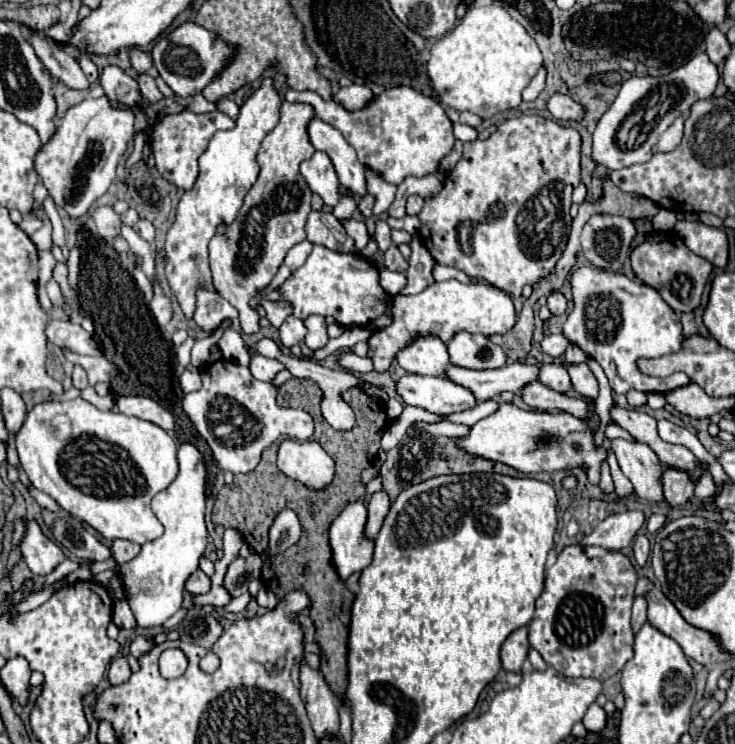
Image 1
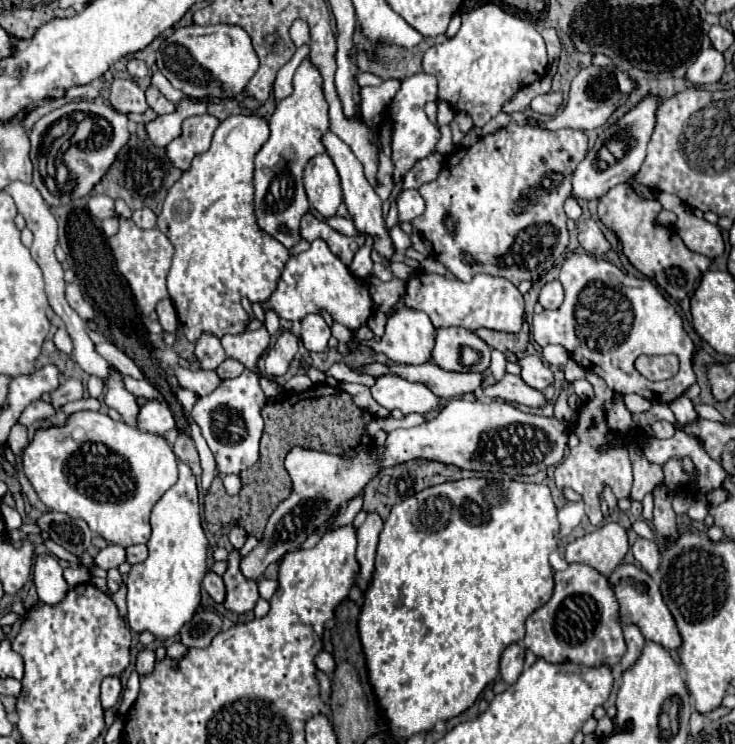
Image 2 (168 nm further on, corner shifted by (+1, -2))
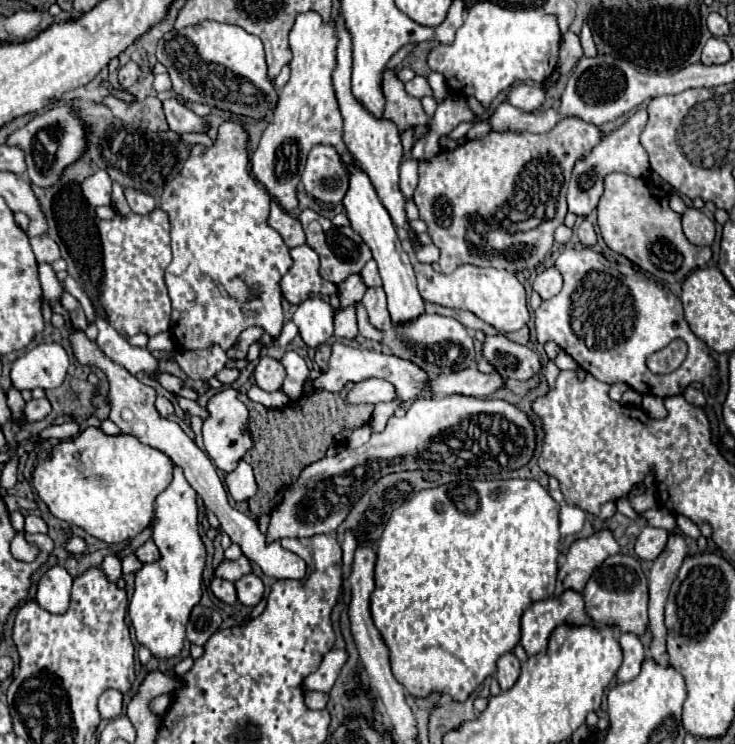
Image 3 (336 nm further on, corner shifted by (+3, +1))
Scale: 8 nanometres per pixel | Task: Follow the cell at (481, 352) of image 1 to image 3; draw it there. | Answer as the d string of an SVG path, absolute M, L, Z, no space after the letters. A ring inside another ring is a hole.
M381 286L367 288L361 304L367 308L371 324L375 324L375 328L383 330L385 336L383 336L381 344L387 350L391 350L395 356L419 364L427 374L433 374L433 376L449 374L449 372L457 372L457 370L469 368L475 362L473 338L469 336L467 328L459 320L445 318L445 316L423 314L423 316L419 316L419 320L413 320L411 324L395 326L395 324L391 324L389 312L387 312L387 304L385 304L385 292L383 292Z

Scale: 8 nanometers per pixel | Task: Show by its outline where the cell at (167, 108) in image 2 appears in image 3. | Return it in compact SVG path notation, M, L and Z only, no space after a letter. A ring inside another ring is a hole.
M175 98L163 100L163 110L165 110L165 116L167 116L169 130L173 130L177 134L181 134L181 132L205 132L203 118L193 114L179 100L175 100Z

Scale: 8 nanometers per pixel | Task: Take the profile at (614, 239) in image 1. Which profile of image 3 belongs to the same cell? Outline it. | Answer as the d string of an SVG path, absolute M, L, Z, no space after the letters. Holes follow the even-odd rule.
M583 220L583 222L577 226L577 236L579 236L581 244L583 244L583 246L587 246L587 248L595 246L595 242L597 242L595 230L593 230L593 226L591 226L591 222L589 222L589 220Z

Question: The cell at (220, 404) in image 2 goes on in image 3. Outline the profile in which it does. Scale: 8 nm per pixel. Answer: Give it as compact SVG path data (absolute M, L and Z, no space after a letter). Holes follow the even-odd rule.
M227 386L227 388L219 390L217 394L213 394L207 400L205 410L209 412L209 416L203 420L203 442L205 442L205 450L207 450L209 458L213 460L213 464L217 468L221 468L223 472L231 472L231 470L237 468L237 462L253 448L253 438L247 432L249 410L239 400L239 392L233 386Z

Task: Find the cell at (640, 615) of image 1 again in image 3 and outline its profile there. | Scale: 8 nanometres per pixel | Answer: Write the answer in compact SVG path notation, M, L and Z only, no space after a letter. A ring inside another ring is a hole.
M629 632L619 636L619 644L623 650L623 664L617 672L617 678L621 682L627 682L627 680L633 680L641 672L641 662L645 660L645 648L639 636L629 634Z

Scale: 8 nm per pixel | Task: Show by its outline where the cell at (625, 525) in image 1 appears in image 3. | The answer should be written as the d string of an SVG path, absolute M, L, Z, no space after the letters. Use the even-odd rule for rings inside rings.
M599 530L589 538L575 540L565 556L565 566L559 568L555 596L563 590L583 590L587 580L591 578L593 570L603 564L607 556L619 552L619 542L611 530Z

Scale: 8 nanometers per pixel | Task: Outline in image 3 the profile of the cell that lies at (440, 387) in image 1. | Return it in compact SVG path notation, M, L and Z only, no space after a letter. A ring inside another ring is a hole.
M369 378L369 380L355 384L355 388L347 396L347 402L377 404L377 402L391 402L395 398L397 398L397 390L391 382L387 382L383 378Z

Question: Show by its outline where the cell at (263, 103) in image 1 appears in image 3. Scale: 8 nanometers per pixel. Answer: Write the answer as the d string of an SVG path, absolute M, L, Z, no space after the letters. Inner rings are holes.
M225 120L219 130L217 130L217 138L213 142L213 146L203 146L203 144L195 144L187 162L183 164L183 170L179 172L179 176L175 176L163 190L161 194L161 210L169 216L171 222L171 248L173 248L173 260L165 270L165 282L169 288L169 296L171 296L171 304L173 304L173 312L171 312L171 334L173 340L177 340L177 344L181 348L191 348L191 350L199 350L199 348L207 348L211 344L221 346L223 350L229 350L237 336L249 328L249 326L261 326L265 328L265 332L269 332L271 336L279 336L281 326L283 326L283 310L281 310L281 288L279 282L283 278L283 274L291 268L293 260L289 256L289 248L283 244L281 236L267 226L267 216L269 216L269 202L271 198L261 190L261 186L249 176L247 170L249 164L249 132L245 130L245 126L241 122L233 122L233 120Z

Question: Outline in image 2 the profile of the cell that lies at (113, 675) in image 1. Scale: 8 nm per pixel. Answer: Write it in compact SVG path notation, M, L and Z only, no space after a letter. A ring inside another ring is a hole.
M107 677L101 683L101 705L103 709L111 709L121 699L121 683L117 677Z

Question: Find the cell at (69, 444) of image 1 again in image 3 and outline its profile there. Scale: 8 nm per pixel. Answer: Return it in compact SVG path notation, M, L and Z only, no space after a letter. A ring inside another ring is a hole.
M97 426L83 428L71 440L59 442L57 446L53 446L51 456L43 462L37 462L33 468L33 486L39 498L49 506L51 514L59 520L83 528L87 534L107 544L127 542L141 534L145 528L149 528L153 520L153 500L171 484L171 480L173 462L167 454L139 442L131 434L109 436Z

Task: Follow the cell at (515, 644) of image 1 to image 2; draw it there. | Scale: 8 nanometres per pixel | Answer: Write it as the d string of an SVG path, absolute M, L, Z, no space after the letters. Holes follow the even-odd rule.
M509 645L501 655L501 677L507 685L513 685L523 671L525 653L517 645Z

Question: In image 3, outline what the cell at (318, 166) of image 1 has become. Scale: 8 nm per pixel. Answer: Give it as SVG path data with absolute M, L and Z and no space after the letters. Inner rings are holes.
M315 146L305 164L301 182L309 196L323 204L339 204L347 192L347 174L337 148Z

